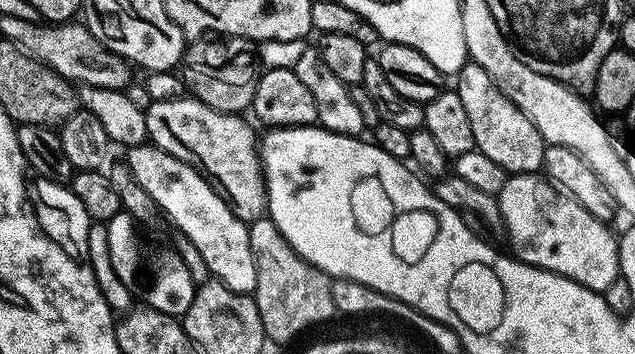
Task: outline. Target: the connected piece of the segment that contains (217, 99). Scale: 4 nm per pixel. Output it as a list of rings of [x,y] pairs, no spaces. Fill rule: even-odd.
[[[229,36],[214,42],[217,43],[210,48],[209,58],[201,58],[197,62],[192,52],[184,55],[179,66],[179,75],[186,91],[221,114],[241,114],[248,111],[253,104],[259,77],[258,51],[248,38]]]

